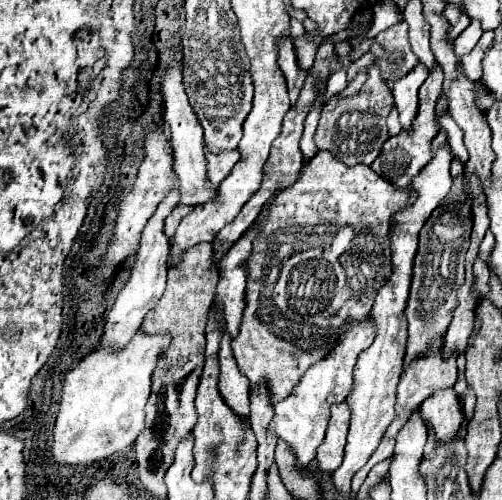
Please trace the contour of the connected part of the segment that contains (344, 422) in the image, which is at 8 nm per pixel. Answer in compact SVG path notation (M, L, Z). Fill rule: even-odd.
M346 402L334 404L326 438L324 438L324 442L322 442L322 446L318 448L318 454L316 454L320 470L330 474L342 464L348 426L350 426L350 406Z

